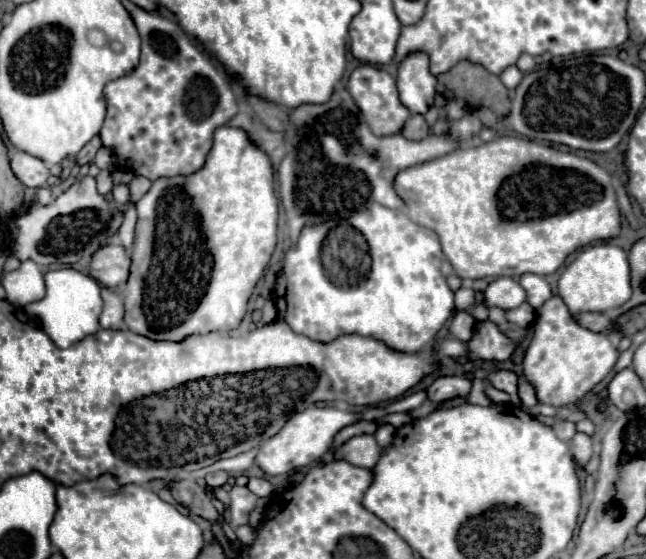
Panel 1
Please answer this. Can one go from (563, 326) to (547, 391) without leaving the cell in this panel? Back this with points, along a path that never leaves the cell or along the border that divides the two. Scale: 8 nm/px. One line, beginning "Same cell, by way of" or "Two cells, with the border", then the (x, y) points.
Same cell, by way of (555, 360)

